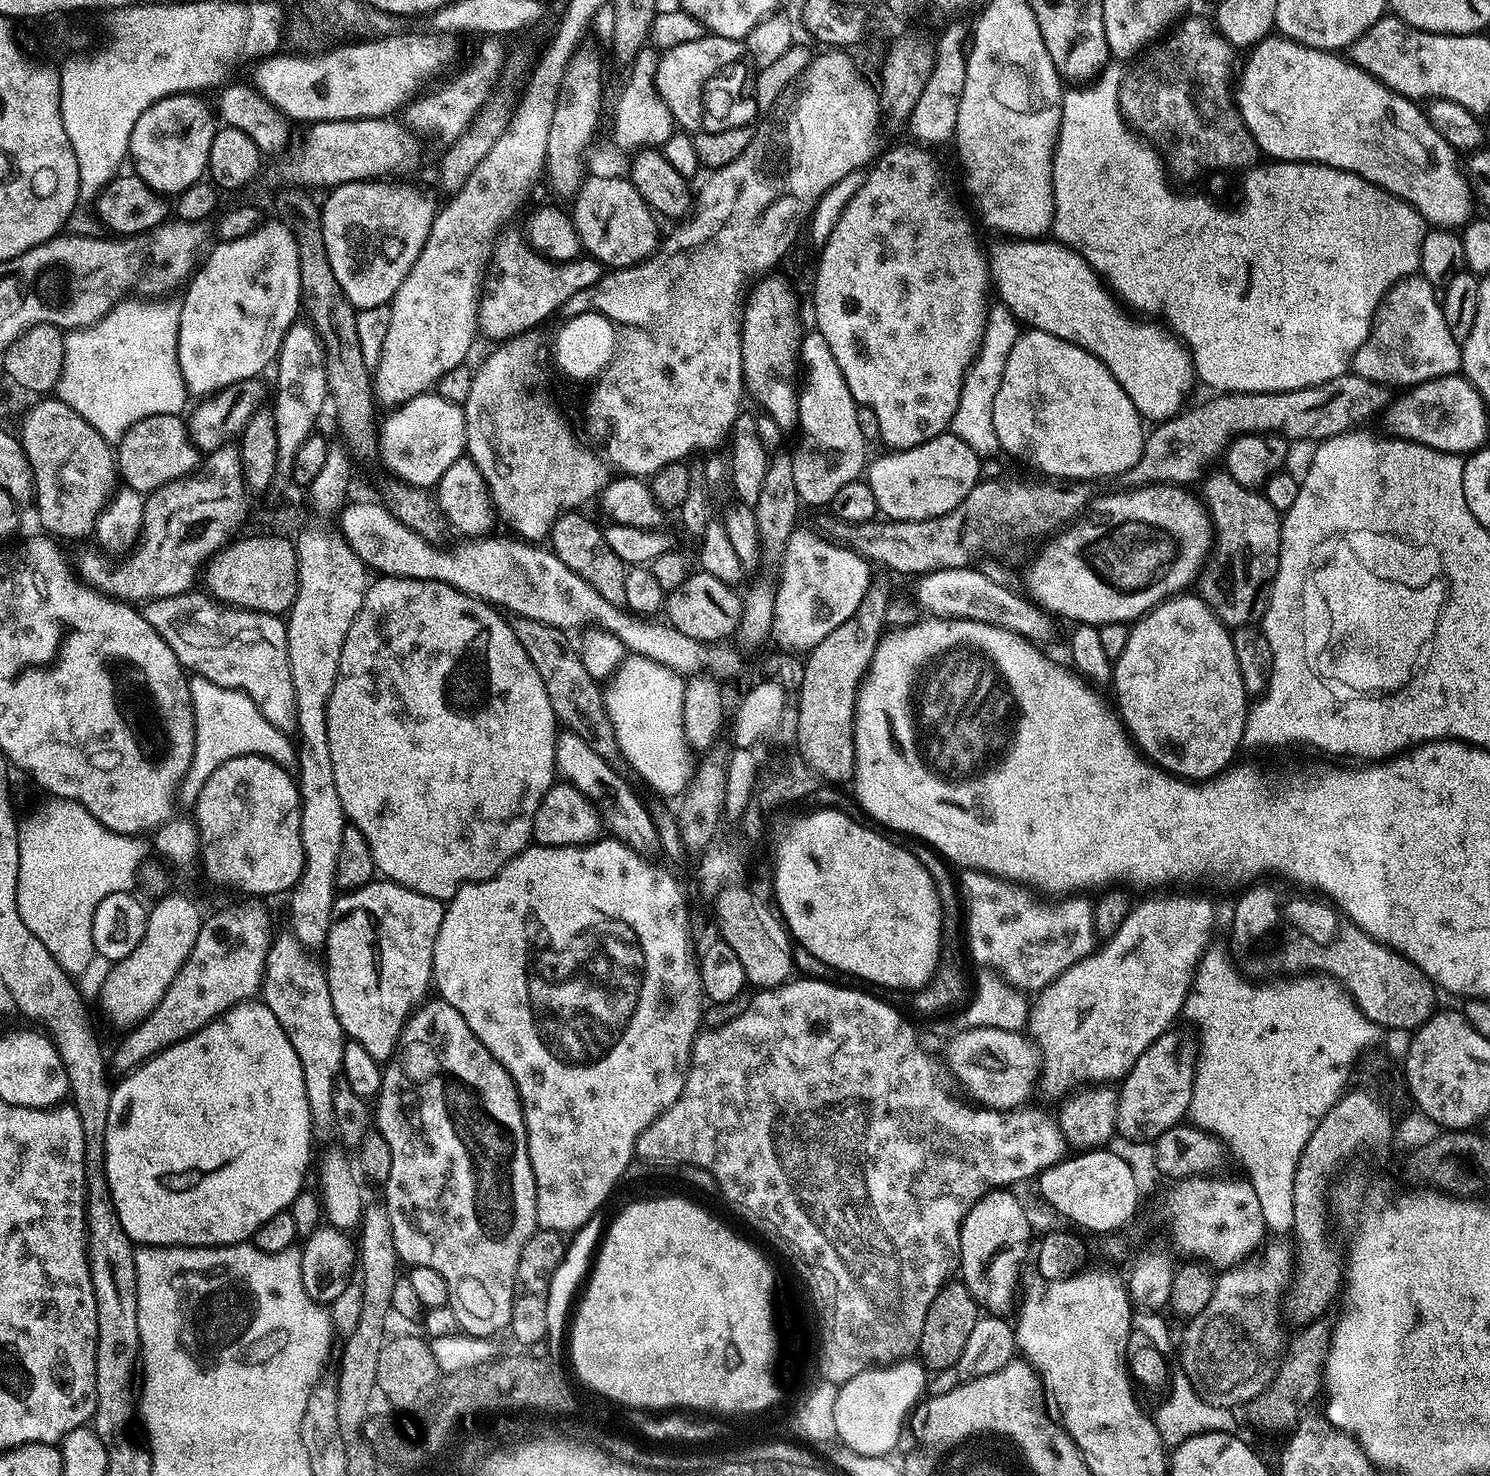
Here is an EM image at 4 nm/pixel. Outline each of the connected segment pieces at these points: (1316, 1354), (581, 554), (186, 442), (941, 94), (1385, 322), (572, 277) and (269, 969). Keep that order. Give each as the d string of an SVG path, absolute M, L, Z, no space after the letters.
M1323 1319L1308 1324L1295 1333L1296 1337L1289 1339L1286 1344L1284 1359L1280 1362L1280 1369L1276 1377L1253 1400L1248 1401L1246 1411L1248 1420L1256 1428L1264 1432L1291 1433L1300 1417L1305 1415L1308 1403L1315 1398L1316 1392L1322 1388L1322 1369L1324 1359L1328 1356L1328 1342L1330 1339L1329 1325Z
M573 510L564 513L554 521L550 533L550 541L552 540L550 550L563 564L570 566L570 570L574 570L574 574L578 574L582 582L594 586L594 590L598 590L598 594L602 594L606 602L624 608L628 568L618 558L618 554L610 550L604 537L604 528L596 525L590 517L583 516L584 514L583 511Z
M154 414L134 422L130 430L115 445L114 455L119 479L123 487L133 488L138 493L147 494L187 476L200 463L202 456L197 452L192 440L188 437L188 427L177 414Z
M952 18L944 28L940 40L935 41L936 57L934 58L934 70L930 70L930 78L922 89L922 98L914 102L914 110L908 117L907 127L912 127L912 132L917 141L924 146L936 146L932 144L944 144L953 139L953 132L958 122L959 99L962 98L962 88L966 81L966 68L968 53L966 45L970 40L970 28L964 25L960 18Z
M1419 274L1403 276L1382 298L1372 315L1370 334L1352 355L1350 368L1355 375L1370 378L1379 384L1386 384L1396 390L1407 390L1414 384L1421 384L1439 376L1454 376L1461 371L1461 341L1450 334L1446 318L1442 318L1438 292L1434 285Z
M508 232L504 236L504 253L496 260L500 273L483 281L482 295L477 306L476 322L479 335L489 336L492 342L503 342L512 336L539 329L547 316L563 309L572 294L594 281L593 265L581 262L556 263L541 256L523 235Z
M277 935L266 954L262 1002L274 1010L278 1026L286 1030L298 1062L302 1062L302 1078L306 1082L306 1102L310 1106L313 1125L317 1129L333 1127L334 1084L341 1077L342 1054L346 1037L334 1014L334 1002L330 1002L330 986L323 967L311 960L309 951L298 942L296 936Z

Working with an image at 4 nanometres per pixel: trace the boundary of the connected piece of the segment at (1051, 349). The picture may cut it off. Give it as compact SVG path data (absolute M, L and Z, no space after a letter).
M1024 330L1006 358L1006 370L1002 370L1002 382L994 394L994 434L998 434L1001 453L1009 452L1033 464L1048 475L1045 477L1089 482L1103 476L1123 477L1136 465L1142 458L1146 424L1126 390L1098 357L1054 334Z

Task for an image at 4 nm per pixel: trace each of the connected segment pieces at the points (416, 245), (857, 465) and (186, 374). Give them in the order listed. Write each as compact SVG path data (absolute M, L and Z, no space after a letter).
M384 178L355 180L349 184L336 185L327 193L328 197L322 200L322 238L325 239L330 267L347 300L358 310L391 302L406 274L410 274L418 254L422 254L422 246L426 246L430 226L438 211L438 203L430 193L423 192L416 184L396 183L400 182L389 182Z
M815 330L809 331L800 342L800 359L802 365L802 387L798 392L800 401L800 441L796 444L796 452L791 453L794 462L794 486L798 486L798 494L805 505L831 505L834 494L846 486L846 482L861 479L866 468L864 448L866 441L862 438L862 429L858 427L858 407L856 400L850 394L850 386L846 386L846 378L842 378L842 370L834 359L830 346L826 346L826 338Z
M272 218L269 224L261 223L242 238L215 246L217 248L205 258L204 265L201 268L199 265L187 281L184 300L179 301L178 366L189 393L196 398L221 392L234 382L257 379L260 370L279 356L284 336L302 312L298 246L294 234L279 219Z

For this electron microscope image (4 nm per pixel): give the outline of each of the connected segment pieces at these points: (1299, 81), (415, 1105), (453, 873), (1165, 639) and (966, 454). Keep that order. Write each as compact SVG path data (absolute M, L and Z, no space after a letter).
M1279 34L1267 36L1265 40L1260 41L1247 53L1248 61L1244 64L1244 73L1239 73L1238 87L1235 89L1236 107L1239 108L1246 126L1250 130L1252 137L1256 142L1257 149L1264 152L1276 162L1285 160L1298 160L1310 164L1325 164L1338 170L1346 170L1358 174L1366 182L1376 184L1379 188L1385 188L1391 196L1396 196L1400 200L1407 202L1419 216L1429 225L1446 228L1449 230L1463 229L1464 225L1473 219L1472 200L1474 204L1474 189L1472 181L1465 169L1456 159L1458 153L1456 149L1434 130L1434 126L1428 121L1427 111L1417 101L1407 100L1404 96L1399 96L1394 90L1390 90L1382 82L1375 80L1366 70L1362 70L1357 64L1353 64L1351 59L1342 57L1332 50L1322 48L1307 48L1305 44L1300 44L1296 40L1289 40Z
M428 998L423 1001L408 1017L404 1029L400 1034L400 1041L396 1043L396 1050L391 1060L387 1061L383 1069L384 1077L379 1096L374 1100L374 1124L390 1146L391 1162L390 1174L382 1184L384 1190L383 1207L387 1209L391 1226L393 1226L394 1246L397 1247L399 1259L405 1265L417 1268L427 1266L446 1278L448 1287L448 1303L458 1318L460 1328L469 1336L495 1337L495 1332L505 1331L512 1313L512 1295L514 1282L518 1270L518 1258L522 1254L522 1246L538 1231L536 1222L536 1183L534 1170L530 1166L528 1153L528 1135L524 1125L524 1111L520 1105L520 1095L510 1074L500 1063L492 1057L490 1050L478 1042L474 1030L466 1026L466 1018L450 1006L450 1002L439 998Z
M381 575L369 583L366 594L362 598L362 606L350 626L350 634L346 634L346 642L342 642L342 658L338 662L338 678L334 682L334 690L330 690L330 698L326 706L326 738L330 738L330 762L334 762L334 786L338 786L338 798L342 802L347 823L362 832L369 843L370 854L373 856L375 871L385 880L392 880L403 888L414 890L418 894L426 894L435 900L449 901L453 894L463 884L474 884L478 880L488 880L496 876L502 866L506 866L523 848L533 843L532 827L535 814L544 795L552 788L557 779L556 770L556 737L558 735L558 721L554 710L550 706L550 698L546 698L546 686L542 686L542 678L538 678L538 670L534 670L534 662L530 662L530 654L522 650L522 642L514 638L514 630L507 619L500 617L501 613L493 605L479 600L476 596L467 596L452 584L443 584L437 580L415 580L401 576Z
M1181 594L1174 596L1171 600L1156 605L1152 611L1144 613L1139 620L1129 627L1126 650L1122 650L1122 658L1115 660L1112 665L1110 688L1116 691L1115 707L1118 709L1118 715L1124 721L1124 727L1128 729L1136 746L1153 764L1157 764L1164 771L1171 772L1172 775L1186 780L1199 782L1209 780L1211 776L1217 776L1219 772L1225 771L1237 759L1237 757L1235 758L1236 751L1242 748L1244 727L1248 725L1250 697L1247 690L1242 686L1242 670L1238 670L1238 658L1234 658L1232 632L1225 628L1221 620L1204 605L1204 601L1200 599L1199 595Z
M951 434L935 436L930 438L930 442L922 442L913 448L892 450L884 455L888 456L880 456L873 464L871 461L867 465L866 479L870 490L874 490L874 502L879 515L888 520L938 518L942 514L954 510L954 506L958 506L958 502L962 502L962 498L966 498L966 494L970 494L970 490L982 476L980 473L981 457L976 456L974 450L970 450L970 446L966 446L966 442L962 442L962 438Z

